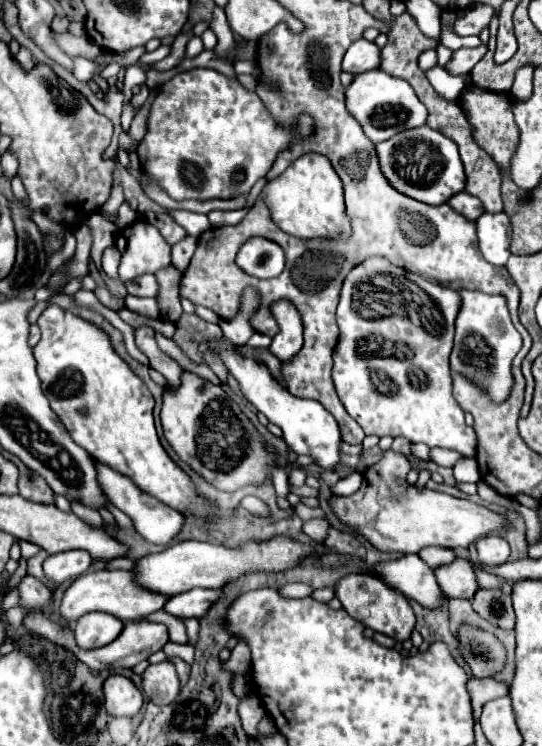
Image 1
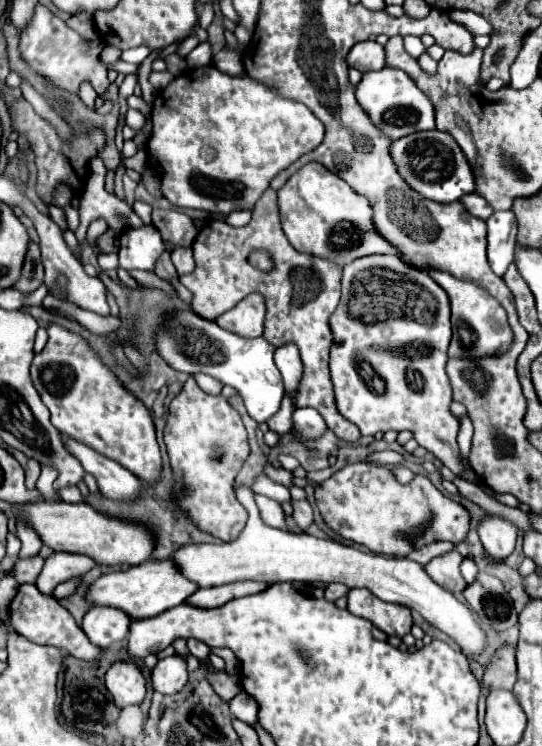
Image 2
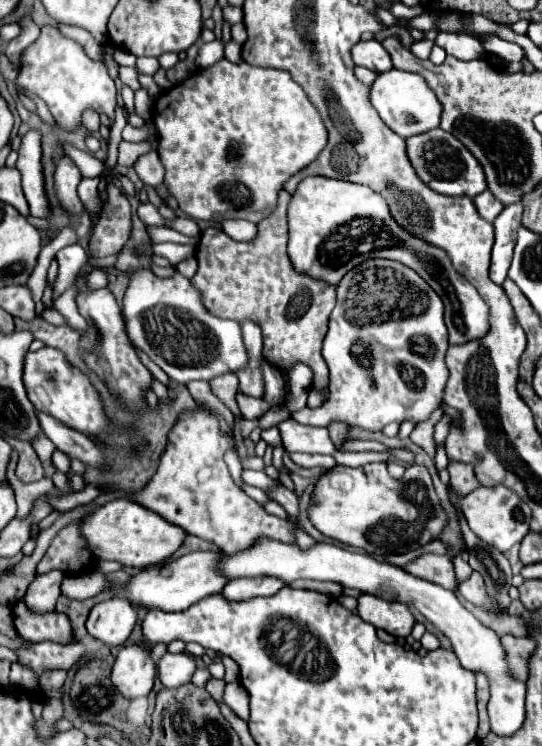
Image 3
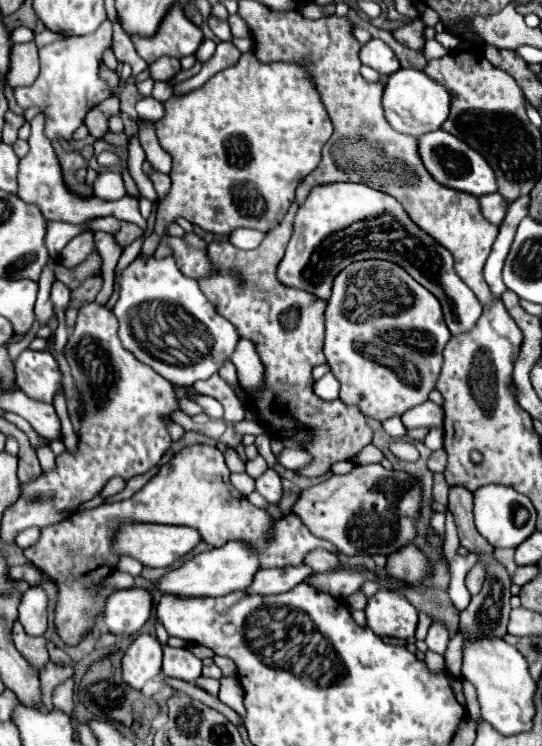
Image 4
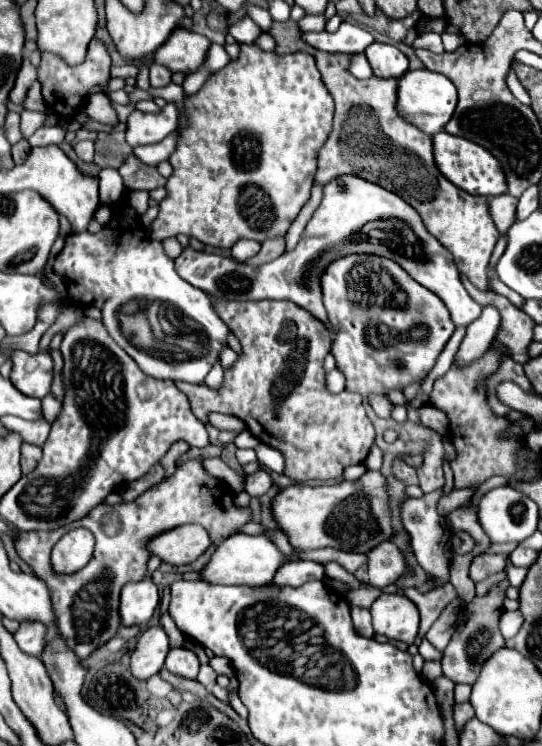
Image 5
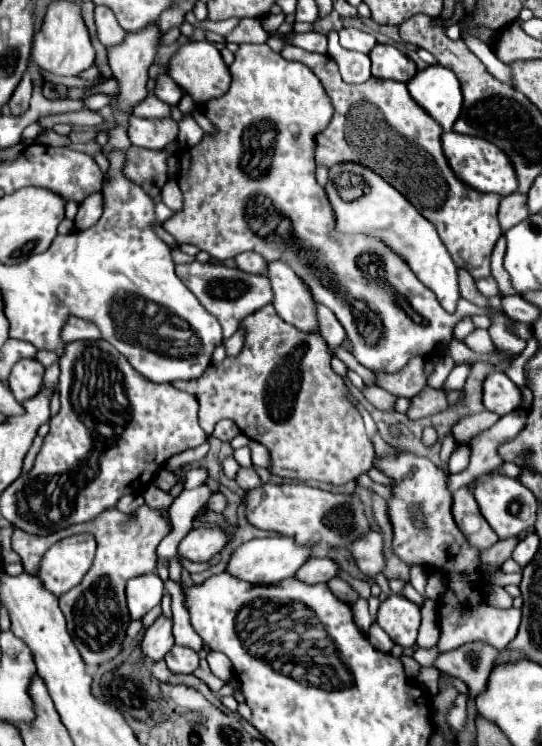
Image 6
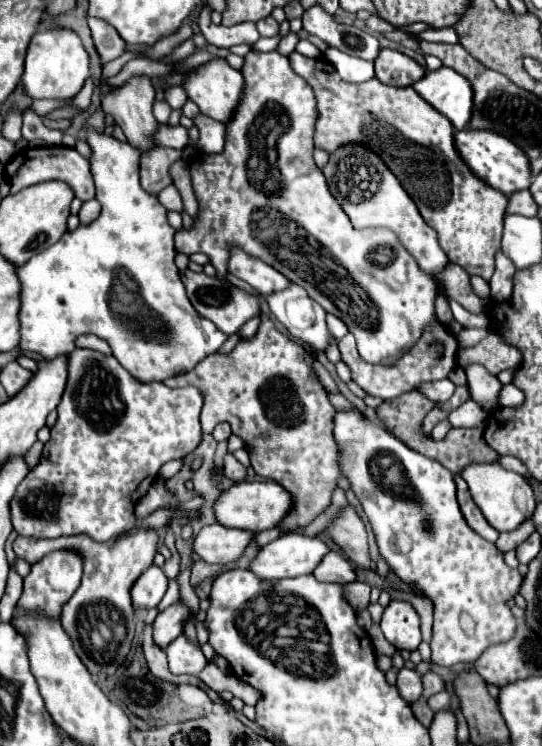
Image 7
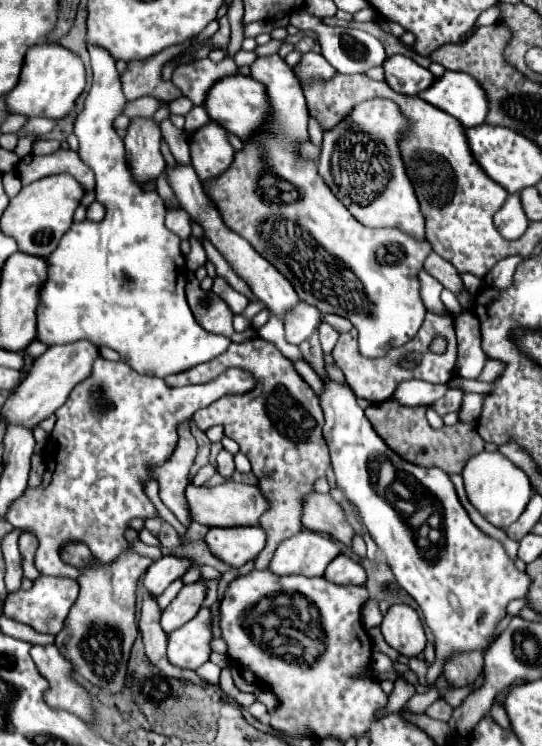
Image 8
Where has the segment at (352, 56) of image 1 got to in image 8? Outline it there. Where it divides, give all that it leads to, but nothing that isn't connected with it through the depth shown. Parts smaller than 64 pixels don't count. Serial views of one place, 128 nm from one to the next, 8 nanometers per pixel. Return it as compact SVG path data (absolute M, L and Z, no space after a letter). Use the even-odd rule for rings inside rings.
M406 56L388 58L384 62L384 70L390 88L406 96L418 96L422 90L430 88L430 82L436 80L430 70L418 66L412 58Z

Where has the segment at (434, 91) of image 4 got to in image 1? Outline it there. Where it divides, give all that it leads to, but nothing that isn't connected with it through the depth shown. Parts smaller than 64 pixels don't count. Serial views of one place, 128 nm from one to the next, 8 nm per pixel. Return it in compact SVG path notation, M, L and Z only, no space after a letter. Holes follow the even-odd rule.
M380 68L368 70L354 78L354 82L346 88L346 108L362 124L364 134L372 142L384 142L396 136L398 132L424 126L428 116L426 106L418 100L412 86L402 78L380 72Z

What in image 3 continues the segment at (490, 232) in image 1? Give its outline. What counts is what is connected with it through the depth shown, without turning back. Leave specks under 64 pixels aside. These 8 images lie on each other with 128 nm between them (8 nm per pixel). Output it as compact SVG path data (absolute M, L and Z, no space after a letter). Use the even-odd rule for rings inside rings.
M510 204L502 210L502 214L494 220L496 228L496 242L492 248L492 262L490 262L490 280L494 284L502 284L506 280L510 268L510 256L514 250L514 232L520 228L522 220L522 204Z

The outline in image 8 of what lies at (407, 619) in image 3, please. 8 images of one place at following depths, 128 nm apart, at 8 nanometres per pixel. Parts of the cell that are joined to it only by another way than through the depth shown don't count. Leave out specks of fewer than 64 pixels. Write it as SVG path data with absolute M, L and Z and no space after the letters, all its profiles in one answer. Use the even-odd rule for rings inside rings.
M394 604L386 612L380 630L388 646L392 646L394 650L398 650L408 658L418 656L426 646L426 634L422 622L416 610L406 604Z

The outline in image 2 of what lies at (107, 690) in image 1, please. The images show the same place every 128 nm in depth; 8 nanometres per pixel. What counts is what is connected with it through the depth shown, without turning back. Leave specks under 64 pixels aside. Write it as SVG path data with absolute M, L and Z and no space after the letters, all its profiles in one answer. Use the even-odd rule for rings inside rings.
M116 662L106 672L106 686L116 706L140 704L146 696L146 678L134 662Z

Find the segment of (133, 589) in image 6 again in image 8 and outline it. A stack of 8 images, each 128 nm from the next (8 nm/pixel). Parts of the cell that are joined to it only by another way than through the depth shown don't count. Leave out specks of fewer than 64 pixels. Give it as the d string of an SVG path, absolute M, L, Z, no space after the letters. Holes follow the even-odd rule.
M162 556L160 560L152 562L152 566L146 570L144 586L152 596L160 596L174 580L182 578L190 570L192 562L188 558L178 556Z

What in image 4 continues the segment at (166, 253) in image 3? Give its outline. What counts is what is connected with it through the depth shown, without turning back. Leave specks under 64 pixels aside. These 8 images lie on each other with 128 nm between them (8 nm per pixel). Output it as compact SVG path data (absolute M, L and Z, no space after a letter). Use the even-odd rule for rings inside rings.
M138 256L120 272L118 286L120 286L120 292L112 312L118 318L118 336L122 346L128 352L132 352L142 364L150 366L172 384L192 386L198 380L206 380L214 372L218 372L218 368L232 356L238 342L236 328L214 310L214 306L200 292L198 282L194 278L184 276L178 270L172 256L160 258L160 260L154 256L150 258Z

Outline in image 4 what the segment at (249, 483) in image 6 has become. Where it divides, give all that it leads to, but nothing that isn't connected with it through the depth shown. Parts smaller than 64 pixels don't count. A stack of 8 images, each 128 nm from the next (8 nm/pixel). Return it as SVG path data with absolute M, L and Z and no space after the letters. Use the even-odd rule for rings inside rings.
M268 468L260 478L256 478L256 492L260 492L270 504L276 504L282 496L280 476L272 468Z

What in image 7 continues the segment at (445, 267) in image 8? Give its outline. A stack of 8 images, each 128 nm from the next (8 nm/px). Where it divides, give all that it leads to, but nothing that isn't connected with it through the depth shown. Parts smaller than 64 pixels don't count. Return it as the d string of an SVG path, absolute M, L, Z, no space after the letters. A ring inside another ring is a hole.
M450 262L450 264L446 264L446 268L440 274L436 274L436 278L444 286L446 296L460 302L468 312L480 312L482 310L482 300L472 292L470 276L466 274L464 268Z

